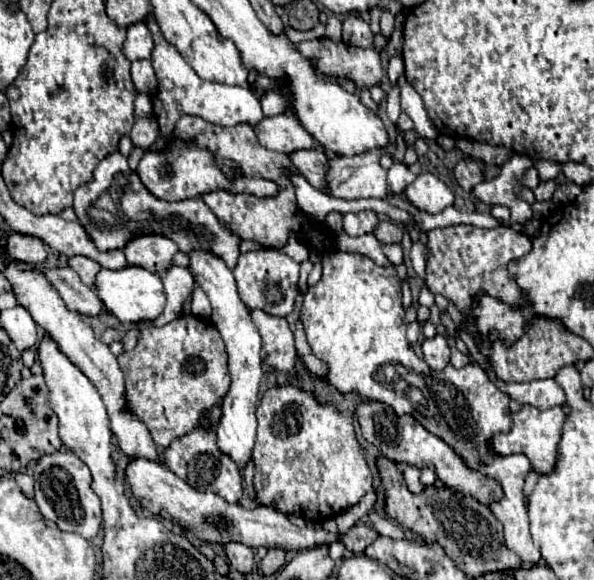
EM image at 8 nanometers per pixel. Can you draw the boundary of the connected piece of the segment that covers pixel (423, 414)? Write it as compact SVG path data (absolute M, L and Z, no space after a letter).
M341 250L327 254L323 262L321 280L315 286L311 286L303 298L301 320L305 326L307 342L311 344L315 356L329 366L329 382L339 392L357 392L363 398L389 404L391 408L395 408L395 412L411 412L431 434L447 442L469 468L479 470L483 476L497 480L501 484L503 496L491 502L489 508L505 528L507 548L513 550L523 562L537 564L541 554L531 540L525 494L523 494L523 484L531 470L531 462L525 454L501 456L495 454L489 446L489 440L495 434L511 430L511 412L509 412L511 398L509 394L501 392L489 380L487 372L477 364L467 364L465 368L459 370L449 364L441 372L435 372L415 356L405 338L405 310L401 304L401 280L397 276L397 268L393 264L377 266L371 258L363 254L349 254Z

